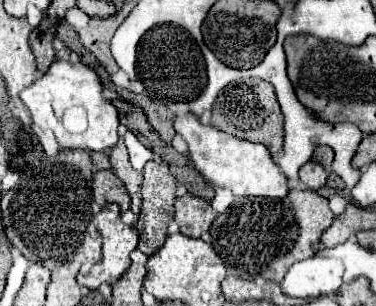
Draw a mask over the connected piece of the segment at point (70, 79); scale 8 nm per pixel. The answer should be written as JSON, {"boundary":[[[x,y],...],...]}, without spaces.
{"boundary":[[[54,61],[50,69],[20,93],[22,103],[30,109],[34,125],[48,129],[64,149],[104,151],[118,143],[118,111],[104,99],[104,87],[96,71],[84,63]]]}

